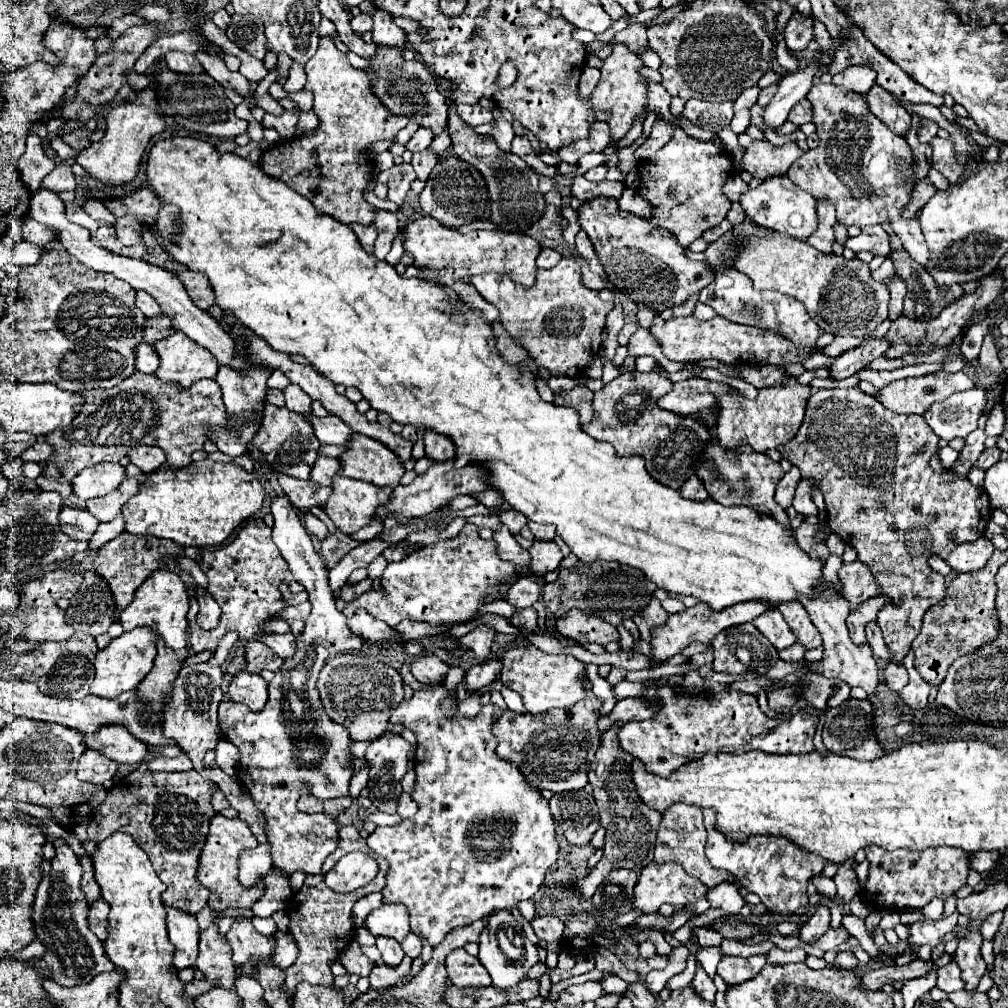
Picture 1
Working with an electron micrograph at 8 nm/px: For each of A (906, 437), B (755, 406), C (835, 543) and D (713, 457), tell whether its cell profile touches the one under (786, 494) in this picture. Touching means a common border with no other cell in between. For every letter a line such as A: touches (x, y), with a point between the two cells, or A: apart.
A: touches (799, 469)
B: apart
C: apart
D: touches (775, 492)

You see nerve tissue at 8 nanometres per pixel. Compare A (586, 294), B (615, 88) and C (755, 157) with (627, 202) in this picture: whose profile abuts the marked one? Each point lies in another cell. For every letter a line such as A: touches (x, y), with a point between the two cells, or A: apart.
A: apart
B: apart
C: apart

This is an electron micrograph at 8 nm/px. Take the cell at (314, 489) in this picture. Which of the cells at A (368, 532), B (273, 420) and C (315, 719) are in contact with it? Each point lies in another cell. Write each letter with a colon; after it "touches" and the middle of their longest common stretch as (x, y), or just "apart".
A: apart
B: touches (292, 476)
C: touches (291, 502)

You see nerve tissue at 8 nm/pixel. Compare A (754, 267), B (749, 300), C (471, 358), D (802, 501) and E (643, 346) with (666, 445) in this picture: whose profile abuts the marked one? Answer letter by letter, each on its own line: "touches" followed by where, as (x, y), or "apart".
A: apart
B: apart
C: touches (627, 456)
D: apart
E: touches (664, 368)

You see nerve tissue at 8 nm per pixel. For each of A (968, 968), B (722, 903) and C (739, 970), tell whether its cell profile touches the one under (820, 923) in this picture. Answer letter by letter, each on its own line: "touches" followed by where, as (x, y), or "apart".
A: apart
B: apart
C: apart

